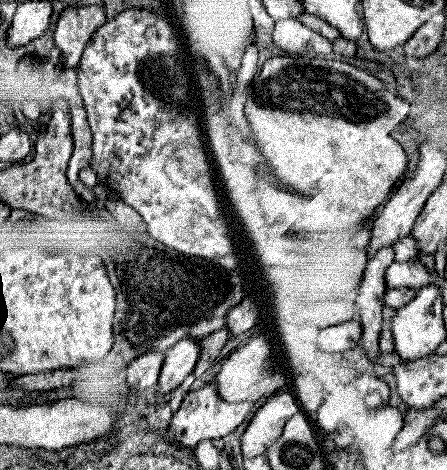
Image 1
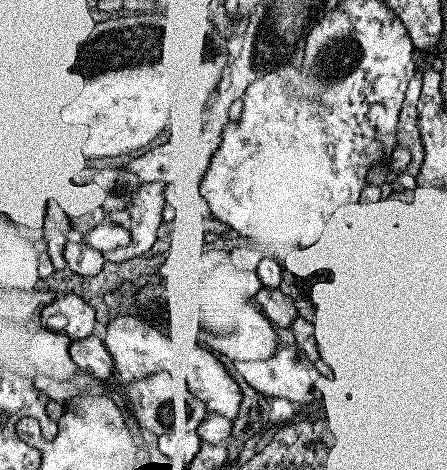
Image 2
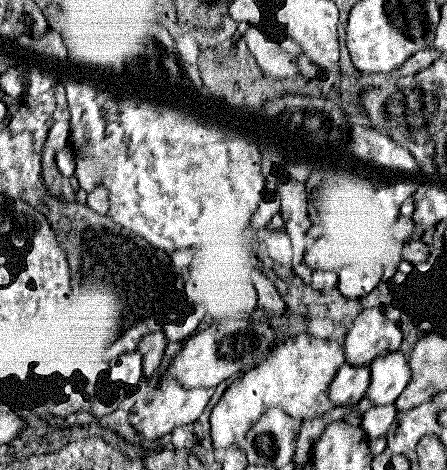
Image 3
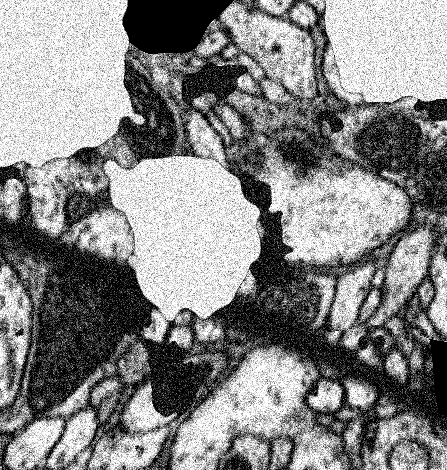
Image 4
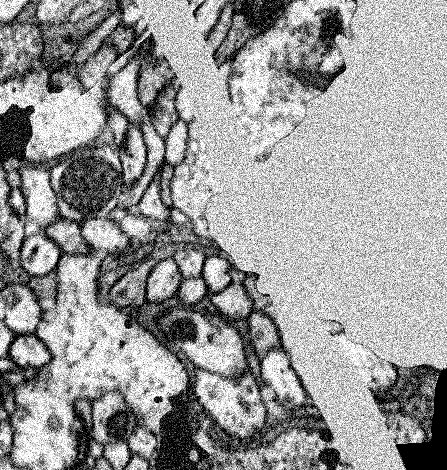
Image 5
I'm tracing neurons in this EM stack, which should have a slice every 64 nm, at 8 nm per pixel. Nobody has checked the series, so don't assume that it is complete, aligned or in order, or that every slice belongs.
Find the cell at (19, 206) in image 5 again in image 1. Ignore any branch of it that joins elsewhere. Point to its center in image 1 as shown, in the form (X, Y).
(411, 273)

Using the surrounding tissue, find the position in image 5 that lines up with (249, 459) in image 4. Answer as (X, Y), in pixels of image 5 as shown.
(109, 410)

